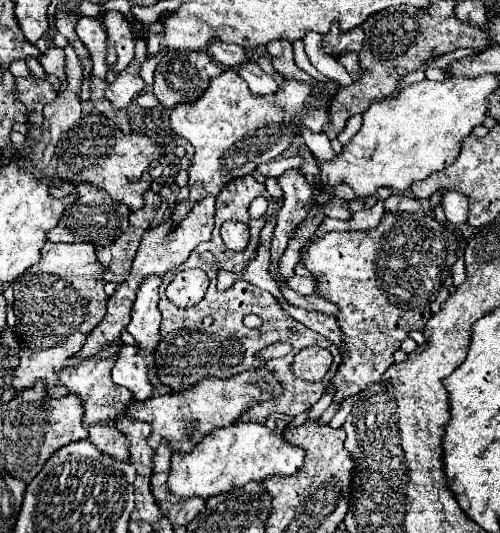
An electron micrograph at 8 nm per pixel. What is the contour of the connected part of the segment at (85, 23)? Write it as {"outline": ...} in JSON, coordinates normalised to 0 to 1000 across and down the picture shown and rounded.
{"outline":[[[162,32],[150,47],[154,66],[174,84],[182,107],[186,107],[186,133],[194,144],[214,141],[214,62],[206,58],[198,36],[186,32]]]}

